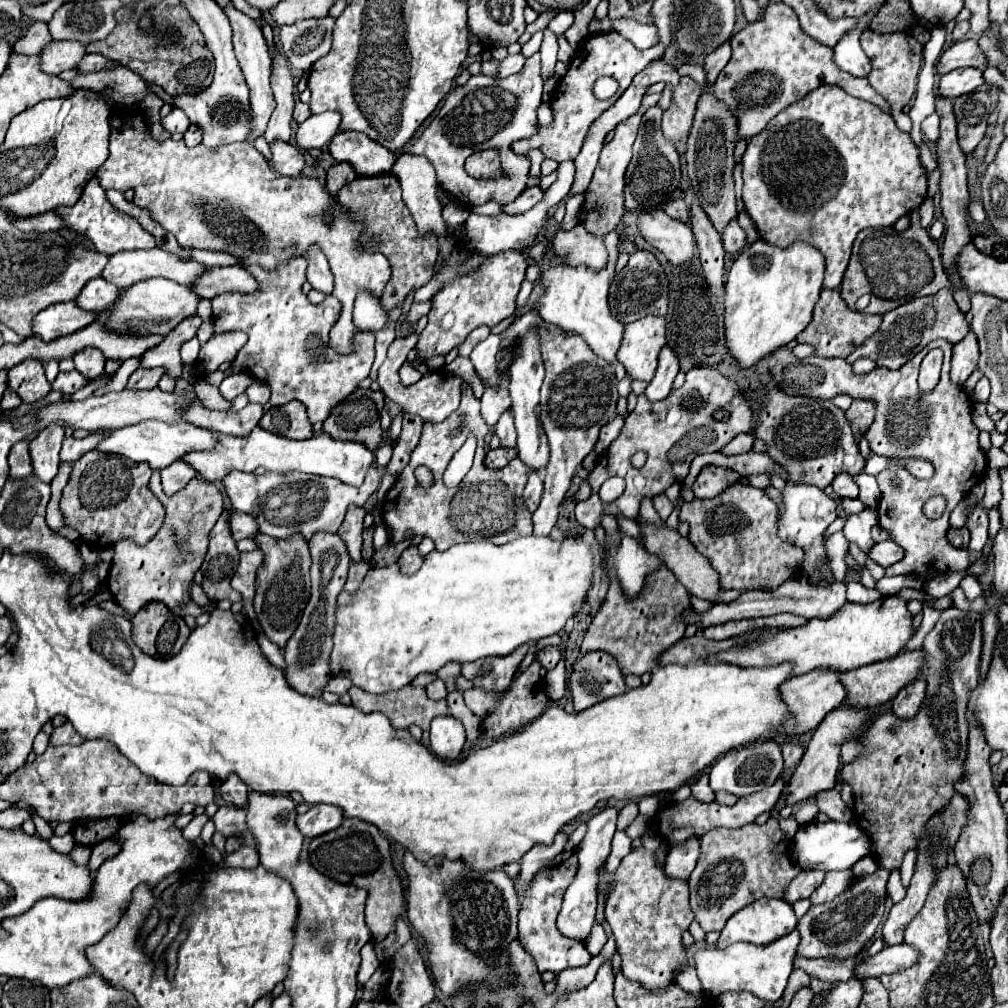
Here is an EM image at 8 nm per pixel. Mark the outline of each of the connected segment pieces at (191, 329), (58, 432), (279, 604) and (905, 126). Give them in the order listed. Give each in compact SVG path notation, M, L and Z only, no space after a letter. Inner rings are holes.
M198 314L186 318L186 322L180 322L162 342L162 346L156 346L154 350L150 350L150 354L144 354L142 366L144 368L154 368L160 366L166 370L166 374L174 380L180 378L182 374L182 360L180 360L180 346L196 336L198 326L202 324L202 318Z
M50 426L50 430L42 430L30 440L30 458L32 468L38 478L44 482L52 482L58 472L58 454L64 440L62 426Z
M262 532L254 536L256 546L264 552L264 562L256 574L256 596L254 596L254 610L260 620L264 634L276 642L280 648L286 646L288 638L298 628L302 618L302 610L310 598L310 550L306 538L298 532L290 538L270 538Z
M866 30L862 34L862 48L874 62L874 70L870 72L870 86L892 106L892 116L896 125L903 132L911 132L912 121L908 114L902 112L902 108L912 100L912 94L916 92L916 82L918 82L918 72L922 68L922 54L912 54L910 46L910 36L902 32L894 34L876 34L872 30Z

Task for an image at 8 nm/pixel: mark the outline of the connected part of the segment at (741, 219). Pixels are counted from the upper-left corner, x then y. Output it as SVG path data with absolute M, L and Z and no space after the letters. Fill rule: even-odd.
M746 212L738 214L738 224L746 230L746 234L748 234L748 238L750 238L752 242L758 240L758 232L756 232L756 228L754 228L754 222L752 222L752 218L750 218Z

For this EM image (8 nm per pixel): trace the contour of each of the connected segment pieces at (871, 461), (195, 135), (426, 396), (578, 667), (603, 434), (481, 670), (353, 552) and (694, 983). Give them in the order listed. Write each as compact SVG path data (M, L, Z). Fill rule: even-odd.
M870 456L870 458L866 460L862 472L876 476L876 474L878 474L880 470L884 470L888 464L896 464L896 462L900 462L900 460L892 460L892 458L884 458L884 456Z
M190 124L190 128L184 132L186 146L198 146L202 142L202 130L196 124Z
M416 334L408 336L408 338L396 338L390 348L388 348L388 356L384 360L384 364L380 366L378 370L378 384L380 384L380 390L382 394L396 402L404 412L410 412L410 414L418 414L424 422L442 422L446 420L460 404L460 384L462 380L458 376L452 376L448 374L446 370L432 370L428 374L424 374L424 380L412 384L412 386L404 386L400 382L400 376L398 376L398 370L406 360L408 353L416 346Z
M590 652L582 656L572 668L568 686L576 712L628 690L618 664L604 652Z
M614 418L614 422L608 422L602 430L600 430L600 438L598 438L598 442L596 442L596 448L594 448L594 452L600 456L600 454L604 454L606 452L606 448L614 442L614 438L620 434L620 428L624 426L624 418Z
M528 644L518 646L518 650L514 650L508 656L502 656L502 658L498 658L498 656L480 658L478 662L462 664L462 676L466 680L470 680L476 688L498 696L510 686L514 672L516 672L518 664L522 662L522 658L526 656L526 652L528 652Z
M352 504L348 508L348 514L346 514L340 530L338 530L338 534L346 542L348 552L350 552L350 556L352 556L354 562L358 562L362 558L360 556L360 548L362 548L362 520L364 520L364 516L366 516L364 506Z
M688 964L684 968L680 968L676 972L676 984L682 986L682 990L690 990L694 994L702 994L702 986L698 982L698 976L696 976L696 970Z

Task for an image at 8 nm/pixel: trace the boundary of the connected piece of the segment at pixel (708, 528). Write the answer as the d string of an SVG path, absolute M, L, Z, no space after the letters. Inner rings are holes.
M736 482L714 498L682 502L678 520L688 522L688 540L708 558L712 568L720 574L722 590L776 590L798 576L796 566L802 562L802 550L782 542L776 534L776 504L764 490Z

